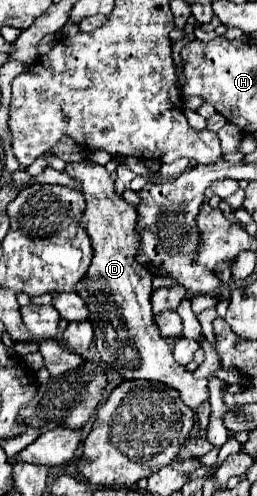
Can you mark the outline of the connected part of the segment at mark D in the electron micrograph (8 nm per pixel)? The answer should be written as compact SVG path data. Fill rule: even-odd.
M92 162L68 164L66 172L82 182L82 192L86 198L86 216L82 226L86 228L94 258L86 272L86 278L78 282L76 292L90 306L90 322L94 326L94 340L102 362L112 366L112 370L124 380L154 380L170 388L180 390L182 402L190 408L208 400L208 380L194 378L184 366L178 366L172 358L172 350L166 340L158 334L154 326L152 312L152 274L136 262L138 252L138 212L134 204L124 202L114 192L114 180L104 166Z

